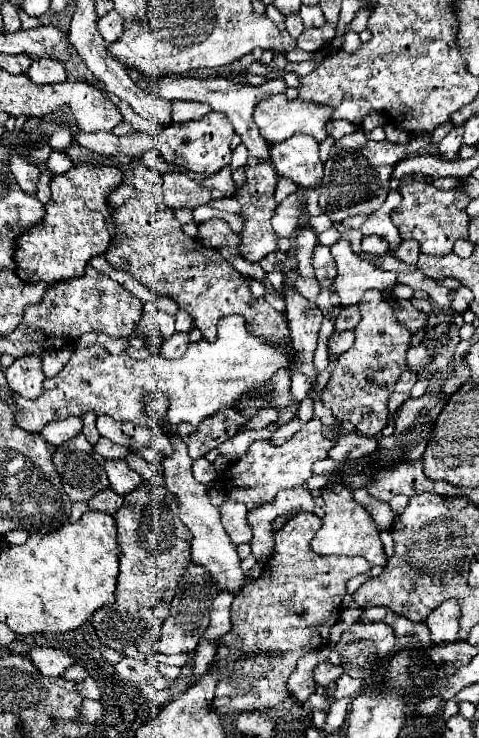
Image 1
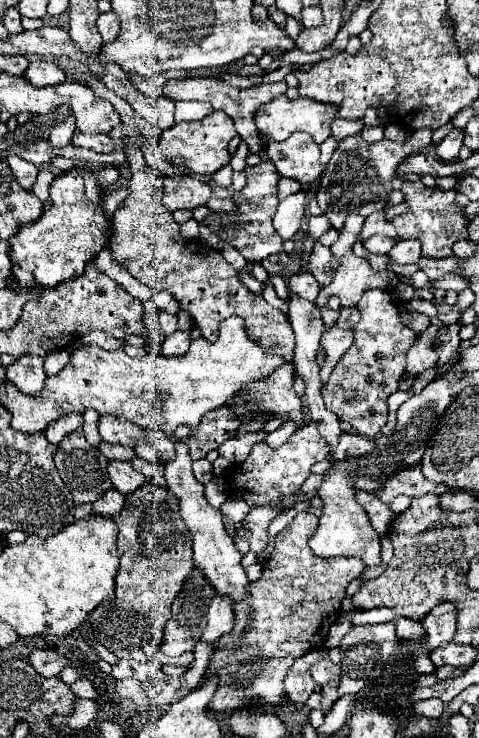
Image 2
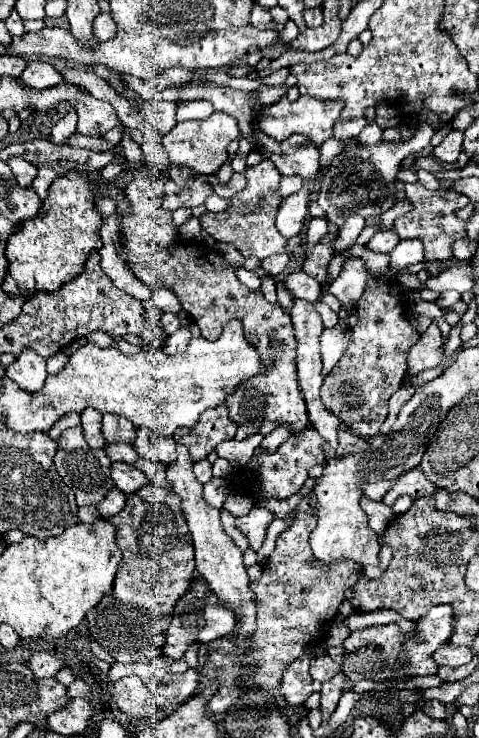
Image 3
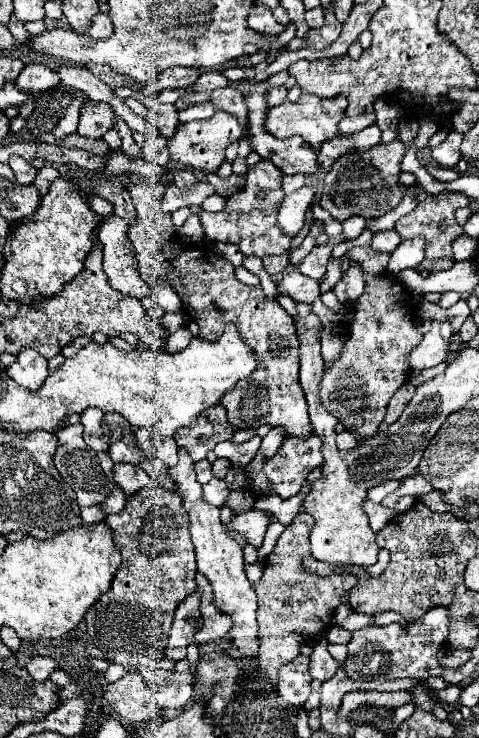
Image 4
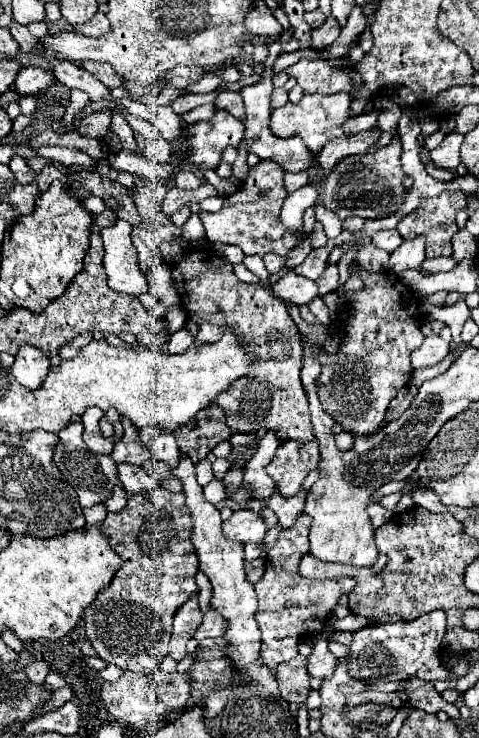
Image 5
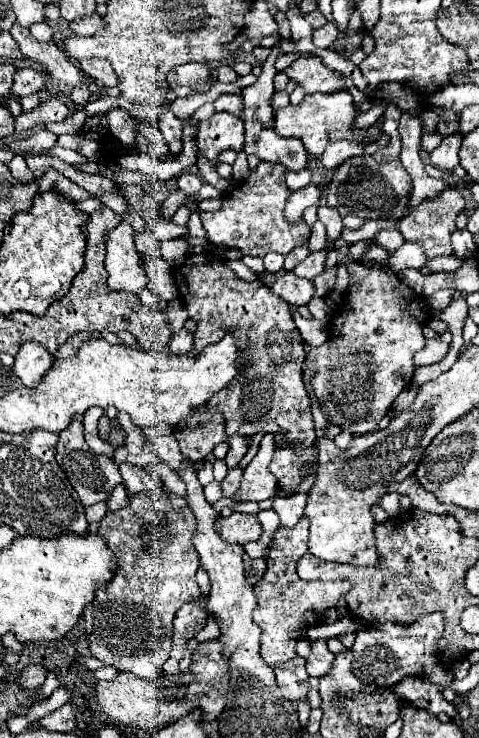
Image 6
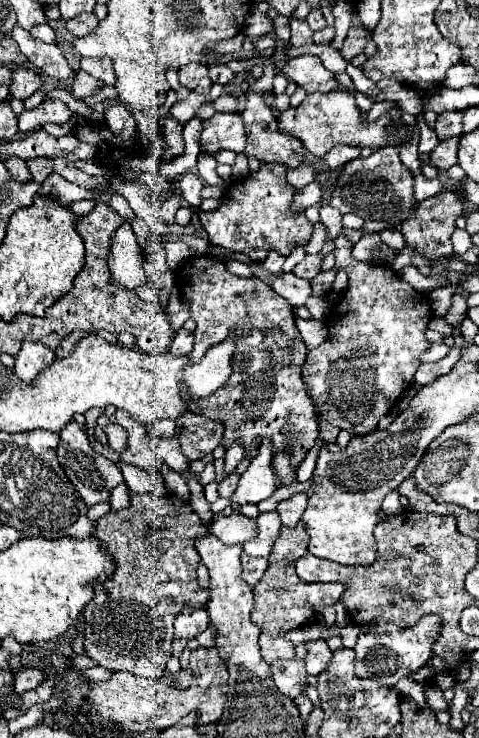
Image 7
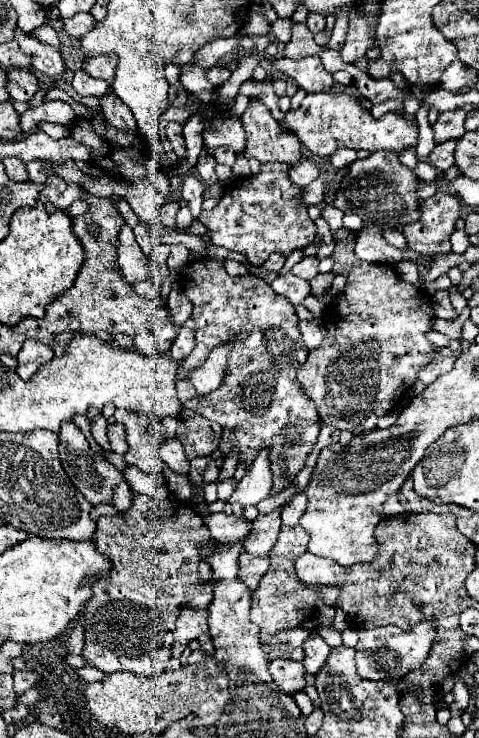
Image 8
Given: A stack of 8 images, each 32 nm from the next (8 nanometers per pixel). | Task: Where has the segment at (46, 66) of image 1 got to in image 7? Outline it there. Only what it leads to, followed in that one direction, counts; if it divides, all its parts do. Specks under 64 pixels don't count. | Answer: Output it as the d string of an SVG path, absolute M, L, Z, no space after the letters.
M16 68L12 72L12 84L10 84L10 96L24 100L38 92L42 86L42 78L32 68Z

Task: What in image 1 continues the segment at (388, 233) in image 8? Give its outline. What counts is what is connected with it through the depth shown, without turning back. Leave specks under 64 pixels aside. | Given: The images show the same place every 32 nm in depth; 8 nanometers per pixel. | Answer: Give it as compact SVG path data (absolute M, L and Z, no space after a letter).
M364 236L362 238L362 252L384 254L384 252L388 252L388 242L380 236Z

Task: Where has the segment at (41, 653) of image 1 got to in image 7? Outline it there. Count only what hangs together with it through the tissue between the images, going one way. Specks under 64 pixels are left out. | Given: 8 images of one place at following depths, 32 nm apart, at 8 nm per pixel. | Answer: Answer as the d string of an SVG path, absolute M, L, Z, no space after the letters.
M22 668L18 674L16 674L16 688L18 692L26 692L26 690L34 690L38 688L42 682L44 682L44 672L38 670L38 668Z

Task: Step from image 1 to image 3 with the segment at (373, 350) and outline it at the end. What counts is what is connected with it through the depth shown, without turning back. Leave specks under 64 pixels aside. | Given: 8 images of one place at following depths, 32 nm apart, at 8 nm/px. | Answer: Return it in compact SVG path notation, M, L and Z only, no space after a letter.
M370 282L368 288L364 290L362 298L356 304L358 312L358 324L352 326L352 342L344 356L338 360L334 370L324 378L322 384L322 402L324 406L336 414L344 424L350 426L350 430L358 436L376 436L380 432L380 426L386 420L388 414L388 398L400 388L400 382L404 380L406 374L406 354L408 350L418 342L420 334L406 322L404 312L406 312L408 300L400 294L396 284L374 284Z

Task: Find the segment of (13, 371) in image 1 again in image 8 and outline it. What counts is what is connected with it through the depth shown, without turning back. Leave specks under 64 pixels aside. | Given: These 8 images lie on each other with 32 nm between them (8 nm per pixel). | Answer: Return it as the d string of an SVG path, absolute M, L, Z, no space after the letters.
M26 340L16 358L18 358L18 368L16 368L18 376L22 380L30 380L46 362L50 362L54 358L54 352L50 346L42 344L42 342Z

